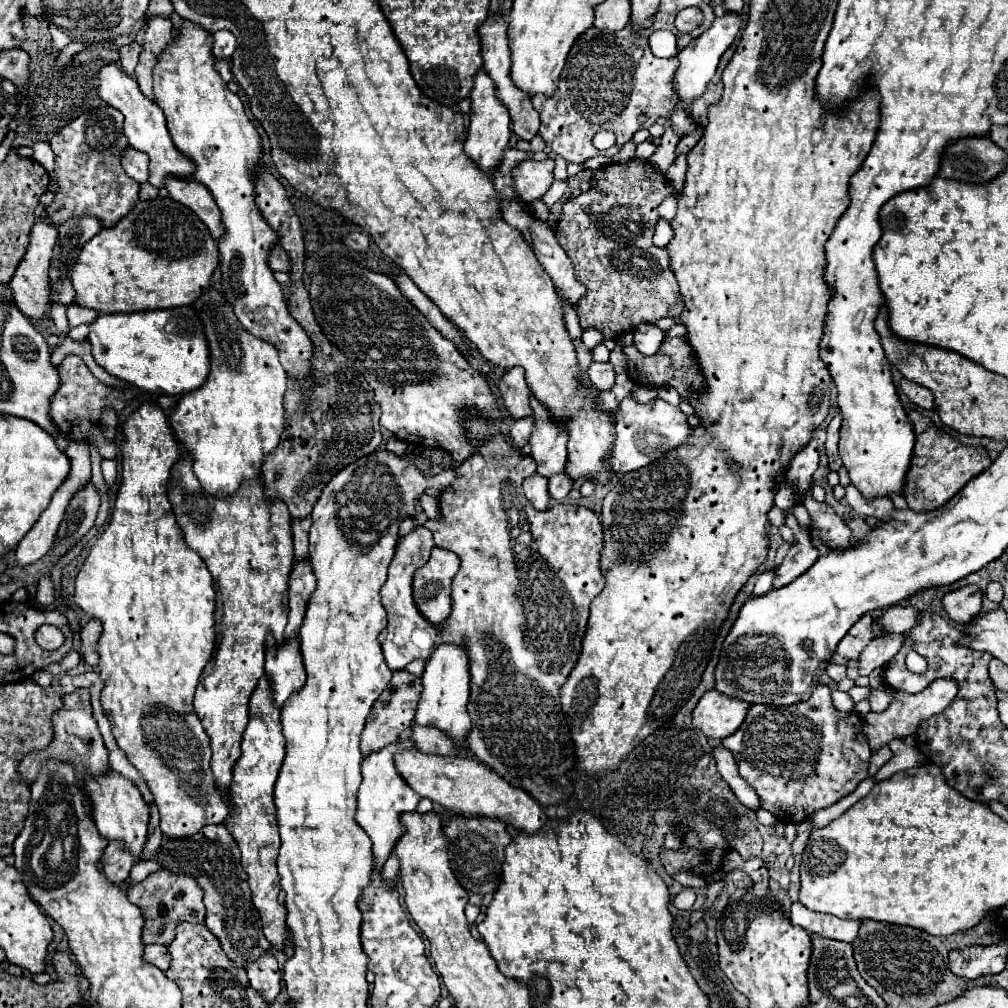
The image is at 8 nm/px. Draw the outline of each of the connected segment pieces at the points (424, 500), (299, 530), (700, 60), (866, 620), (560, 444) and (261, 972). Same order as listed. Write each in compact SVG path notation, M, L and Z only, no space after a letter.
M423 493L418 498L418 501L423 507L423 510L425 511L426 515L430 519L436 518L436 498L427 495L426 493Z
M310 517L302 519L300 523L292 523L294 533L294 557L298 561L308 561L308 531L310 531Z
M726 13L724 17L718 17L718 19L716 19L716 23L712 25L712 29L708 29L706 33L702 33L698 39L694 39L688 47L684 47L684 49L678 53L680 67L678 67L678 71L676 71L674 89L676 89L676 95L678 95L678 101L680 101L680 103L690 103L690 101L694 101L694 99L698 99L698 97L704 95L708 83L710 83L712 77L716 75L720 57L722 57L724 51L732 45L734 37L736 37L738 31L740 31L740 25L742 25L742 17L740 17L740 15Z
M866 613L864 617L860 617L848 631L848 635L838 643L836 653L844 659L858 659L860 653L868 647L868 643L874 639L872 633L872 617L870 613Z
M530 395L530 405L534 411L534 431L530 435L530 457L538 465L538 473L544 477L552 477L566 469L568 461L568 431L564 425L552 417L550 409L540 403L534 395Z
M264 953L246 971L248 971L248 979L250 979L252 989L256 989L268 1005L272 1005L276 995L280 993L280 977L282 977L276 957L272 953Z

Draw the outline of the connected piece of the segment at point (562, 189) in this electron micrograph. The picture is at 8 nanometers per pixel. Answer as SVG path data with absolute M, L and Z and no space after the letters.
M555 180L541 200L548 208L551 208L566 192L567 186L567 180Z

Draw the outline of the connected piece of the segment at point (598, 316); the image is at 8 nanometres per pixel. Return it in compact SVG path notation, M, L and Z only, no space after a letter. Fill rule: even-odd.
M632 159L628 163L612 163L612 165L606 165L606 167L600 167L598 171L594 171L594 177L592 177L592 187L586 191L586 193L580 193L578 197L566 201L562 205L562 213L558 217L558 227L556 227L556 239L558 243L562 245L562 249L566 251L566 255L572 259L572 265L574 265L574 275L576 279L586 287L586 293L580 297L578 301L578 307L576 307L576 313L580 317L580 325L582 329L598 329L606 339L618 339L620 335L624 333L630 333L634 331L640 323L656 323L658 319L662 317L672 317L672 319L678 319L678 315L682 313L684 309L684 301L682 301L682 295L678 291L678 283L676 283L676 277L670 269L670 255L668 255L668 249L666 247L656 247L652 237L654 237L654 225L658 221L658 205L662 203L664 197L672 195L674 189L666 183L666 179L662 175L658 175L652 165L648 161L642 161L642 159ZM586 209L592 211L592 215L586 215Z

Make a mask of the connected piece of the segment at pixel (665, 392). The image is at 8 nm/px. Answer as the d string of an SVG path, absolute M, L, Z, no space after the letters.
M658 387L658 399L678 407L680 405L680 395L674 391L674 387Z

